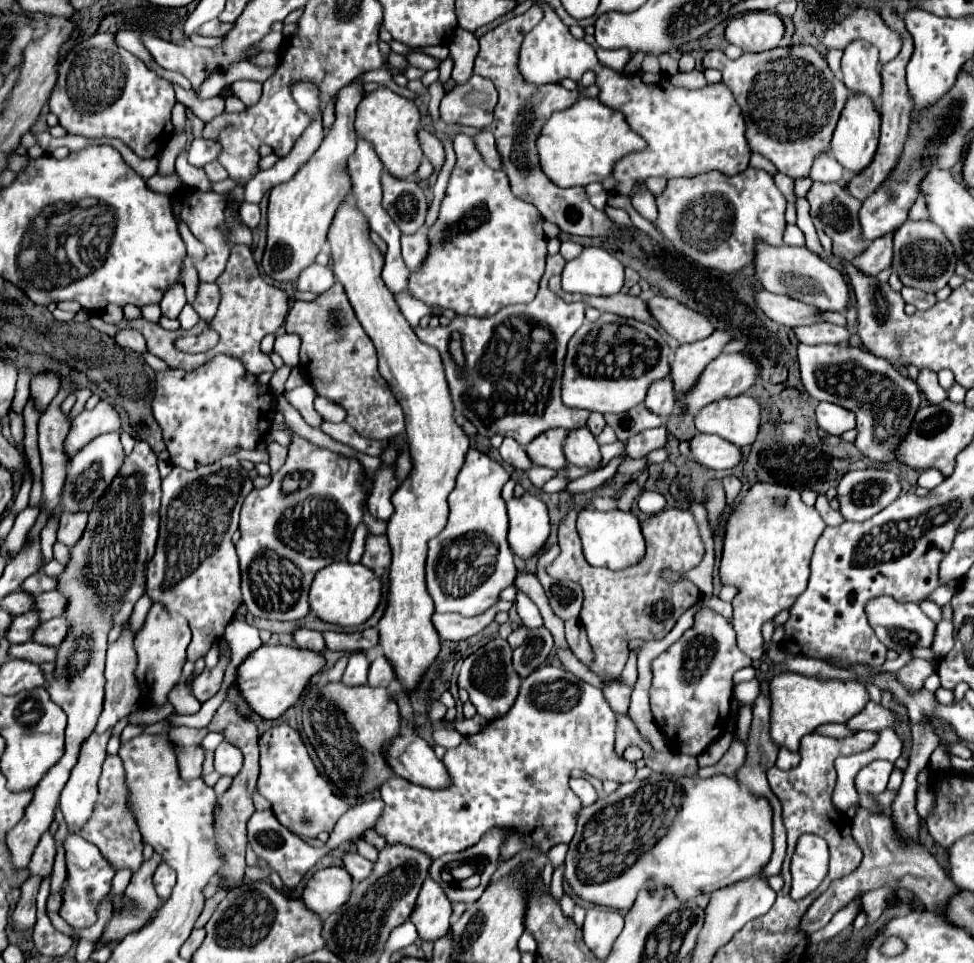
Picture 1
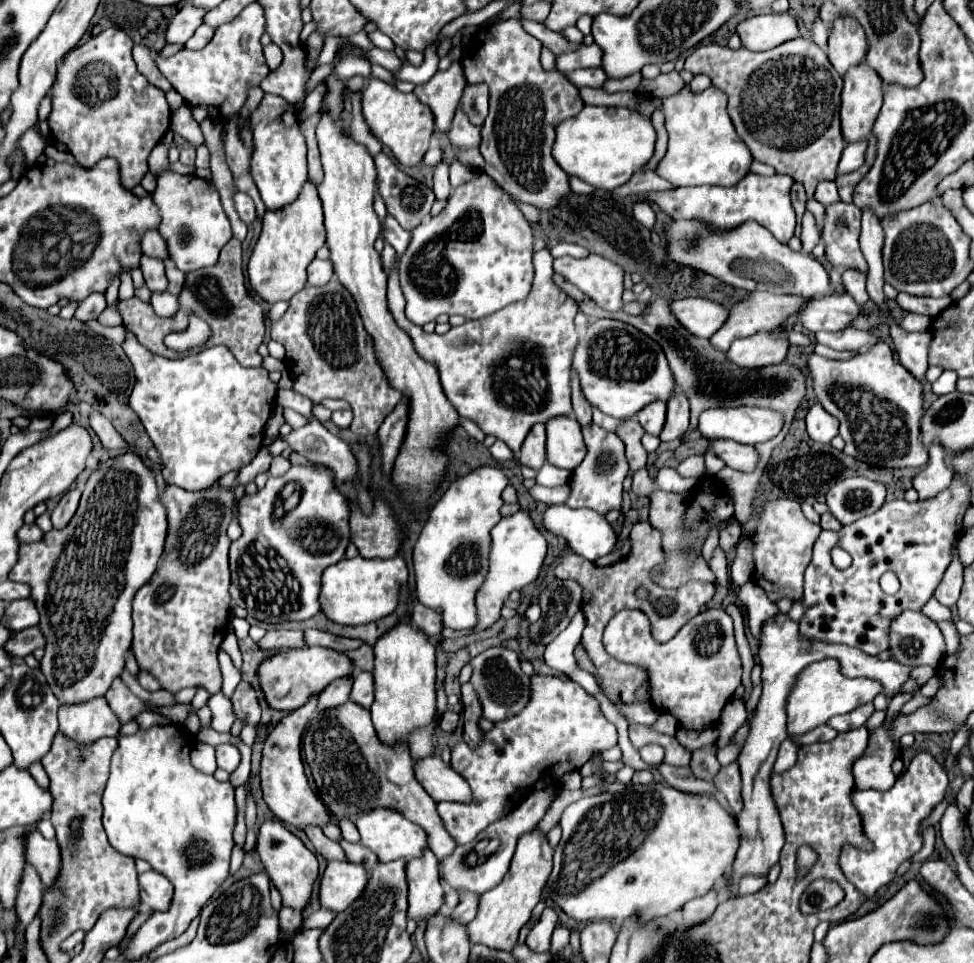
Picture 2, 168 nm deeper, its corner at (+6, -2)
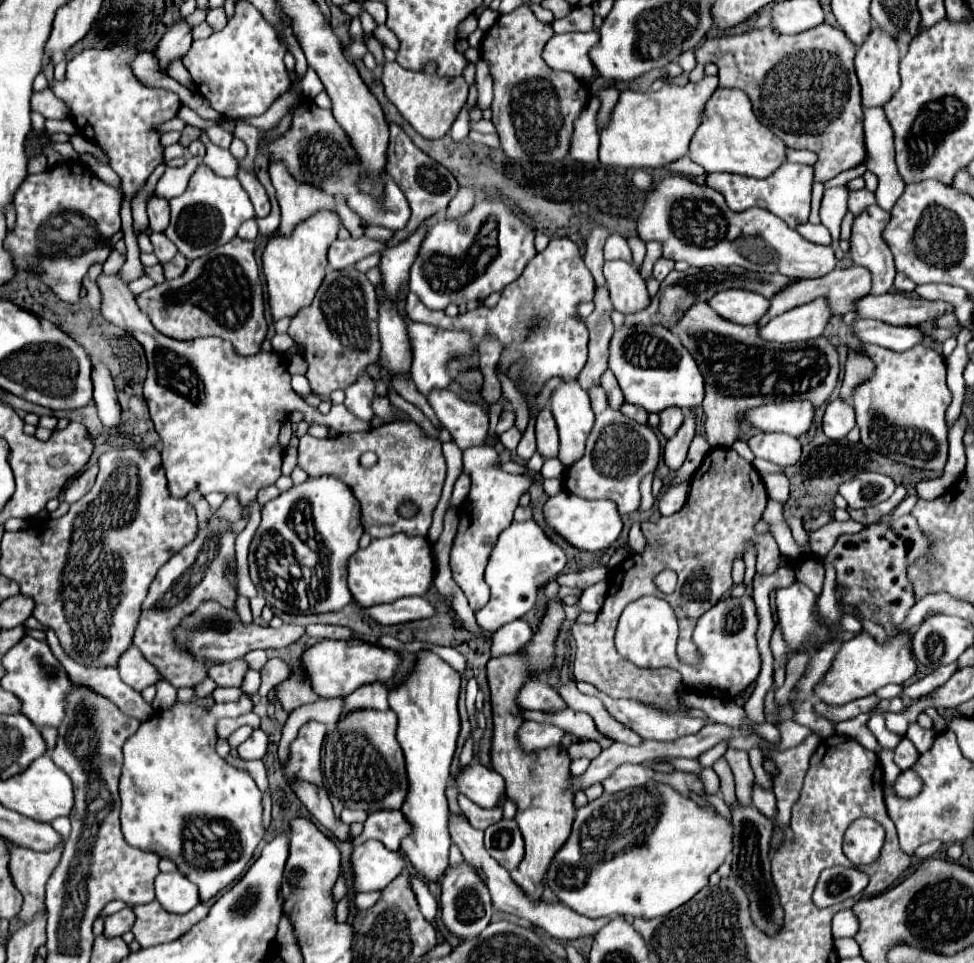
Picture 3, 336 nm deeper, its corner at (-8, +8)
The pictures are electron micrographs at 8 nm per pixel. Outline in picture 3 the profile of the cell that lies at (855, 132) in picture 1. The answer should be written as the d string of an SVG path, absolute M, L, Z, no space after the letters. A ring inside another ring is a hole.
M878 27L872 29L868 39L862 43L862 49L856 51L856 75L862 87L864 107L884 107L884 103L890 101L890 97L894 97L894 93L898 91L898 85L900 85L900 75L898 75L900 53L898 51L900 49L896 41L890 35L882 33Z

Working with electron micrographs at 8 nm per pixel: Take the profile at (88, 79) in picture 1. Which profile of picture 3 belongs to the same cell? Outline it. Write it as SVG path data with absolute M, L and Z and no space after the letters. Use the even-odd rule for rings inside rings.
M138 33L126 37L120 45L110 49L84 49L74 59L66 63L66 79L62 83L54 81L52 91L58 99L66 103L70 109L70 119L76 125L76 131L94 141L104 155L108 157L108 165L122 179L122 231L126 243L126 263L120 269L120 279L130 283L144 275L144 265L140 261L140 249L132 233L132 199L146 185L152 171L164 163L164 147L160 145L162 133L158 125L174 119L180 109L180 99L174 91L154 89L142 85L130 69L132 59L138 53Z

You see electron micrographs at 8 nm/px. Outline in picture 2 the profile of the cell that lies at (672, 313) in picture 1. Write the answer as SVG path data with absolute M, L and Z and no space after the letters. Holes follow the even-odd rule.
M704 297L678 299L672 303L672 313L688 331L692 331L696 337L706 339L714 335L730 315L726 307Z

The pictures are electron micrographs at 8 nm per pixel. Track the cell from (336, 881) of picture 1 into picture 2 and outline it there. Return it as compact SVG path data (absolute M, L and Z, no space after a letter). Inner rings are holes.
M330 861L320 881L320 903L336 913L350 907L368 885L370 871L350 861Z

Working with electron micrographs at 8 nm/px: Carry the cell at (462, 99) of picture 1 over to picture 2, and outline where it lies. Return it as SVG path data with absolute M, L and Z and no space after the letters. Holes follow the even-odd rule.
M468 85L460 103L474 125L482 125L489 112L489 92L486 85Z

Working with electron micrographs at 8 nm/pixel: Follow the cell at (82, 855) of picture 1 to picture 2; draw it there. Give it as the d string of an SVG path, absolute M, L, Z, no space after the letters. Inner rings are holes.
M38 829L30 831L26 835L26 865L36 867L36 873L40 875L42 883L48 887L52 879L56 879L56 869L60 865L60 847L56 839L48 841L40 835Z

